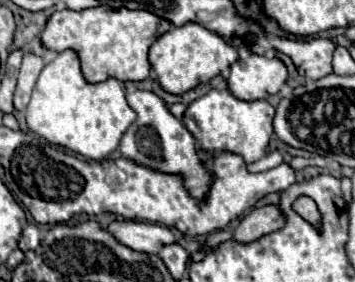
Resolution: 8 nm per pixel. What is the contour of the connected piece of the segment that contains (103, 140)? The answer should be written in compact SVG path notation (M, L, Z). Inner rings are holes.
M73 49L61 51L49 65L45 65L33 87L25 113L33 133L95 161L107 159L117 149L123 133L131 127L135 117L135 111L125 99L123 83L113 77L103 83L85 81L79 57Z

